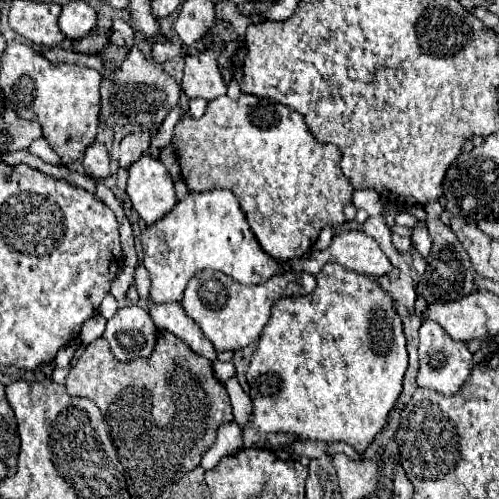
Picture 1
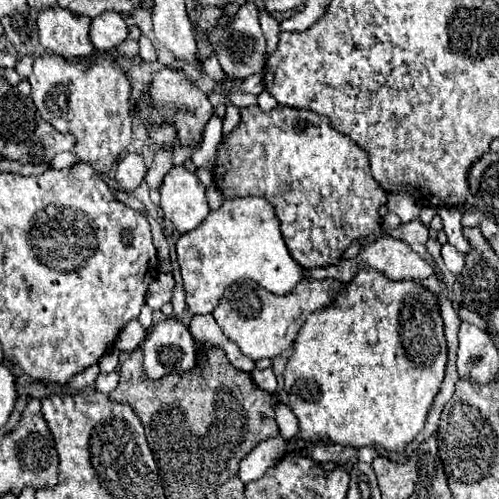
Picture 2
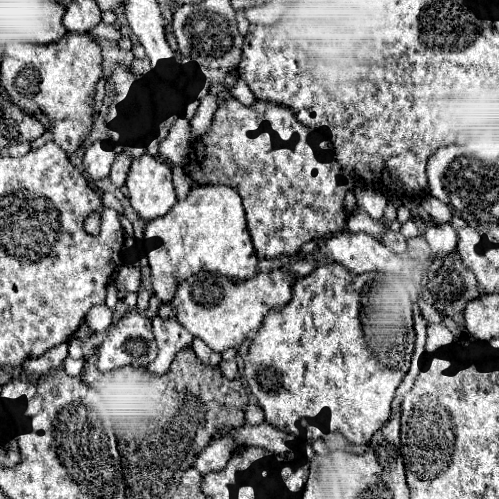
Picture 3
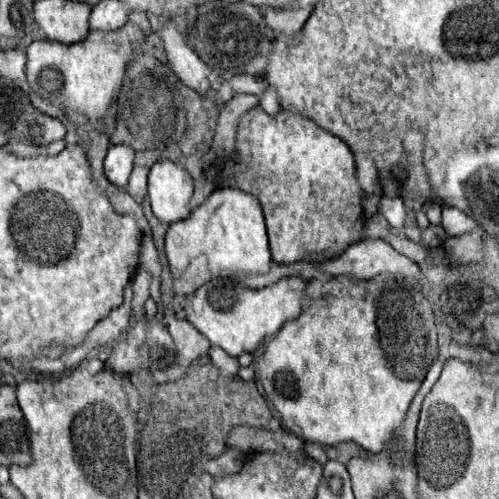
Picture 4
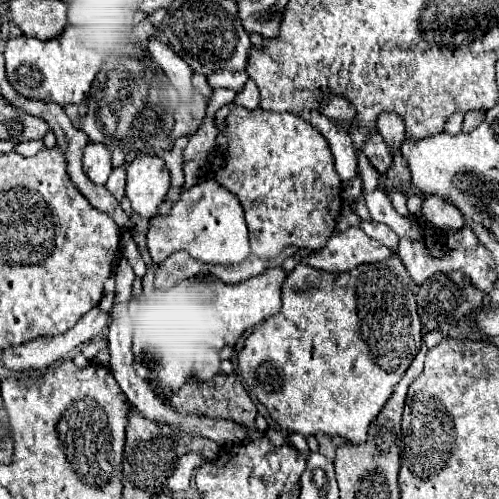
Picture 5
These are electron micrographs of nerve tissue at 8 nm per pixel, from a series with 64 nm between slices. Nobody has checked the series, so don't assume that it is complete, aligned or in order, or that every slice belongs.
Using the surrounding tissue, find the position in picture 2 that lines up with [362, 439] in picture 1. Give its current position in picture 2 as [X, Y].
[401, 445]

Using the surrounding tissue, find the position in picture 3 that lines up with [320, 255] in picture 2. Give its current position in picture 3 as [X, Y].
[286, 247]

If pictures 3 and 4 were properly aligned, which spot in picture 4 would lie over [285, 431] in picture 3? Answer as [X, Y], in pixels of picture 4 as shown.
[300, 438]

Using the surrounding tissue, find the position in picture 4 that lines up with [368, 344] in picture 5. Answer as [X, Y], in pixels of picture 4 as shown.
[385, 353]

